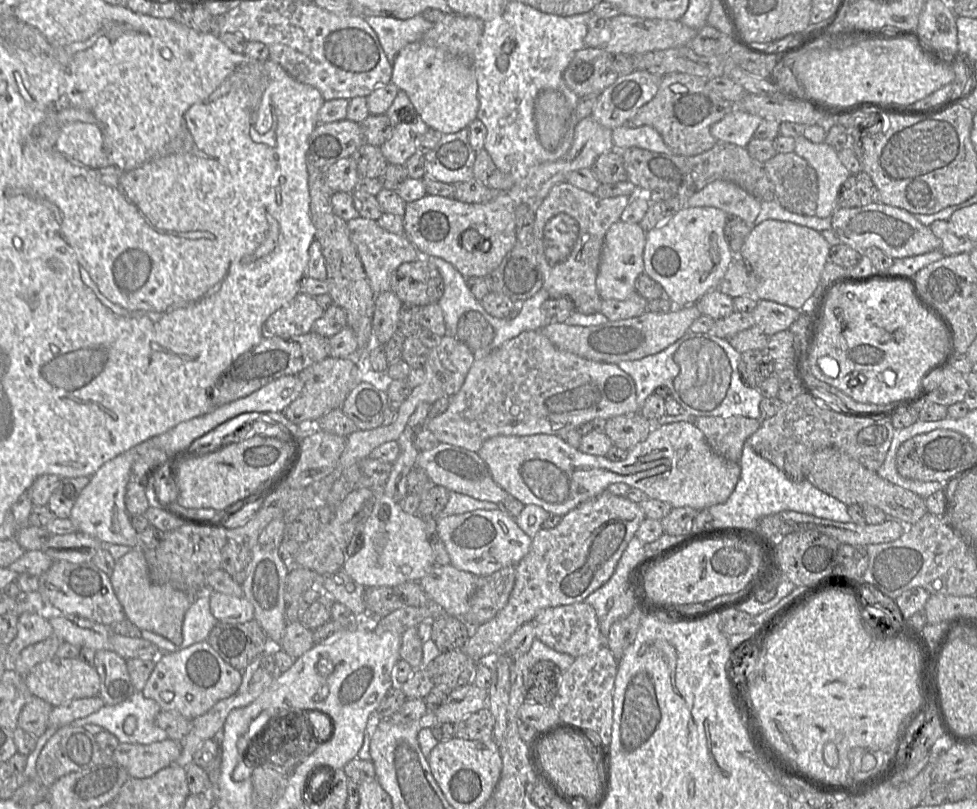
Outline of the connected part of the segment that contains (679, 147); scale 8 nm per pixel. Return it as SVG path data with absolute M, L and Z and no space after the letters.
M687 73L662 76L654 97L640 107L626 125L653 127L675 154L693 156L709 150L717 142L710 133L710 127L733 109L733 103L708 87L707 80L710 79Z

